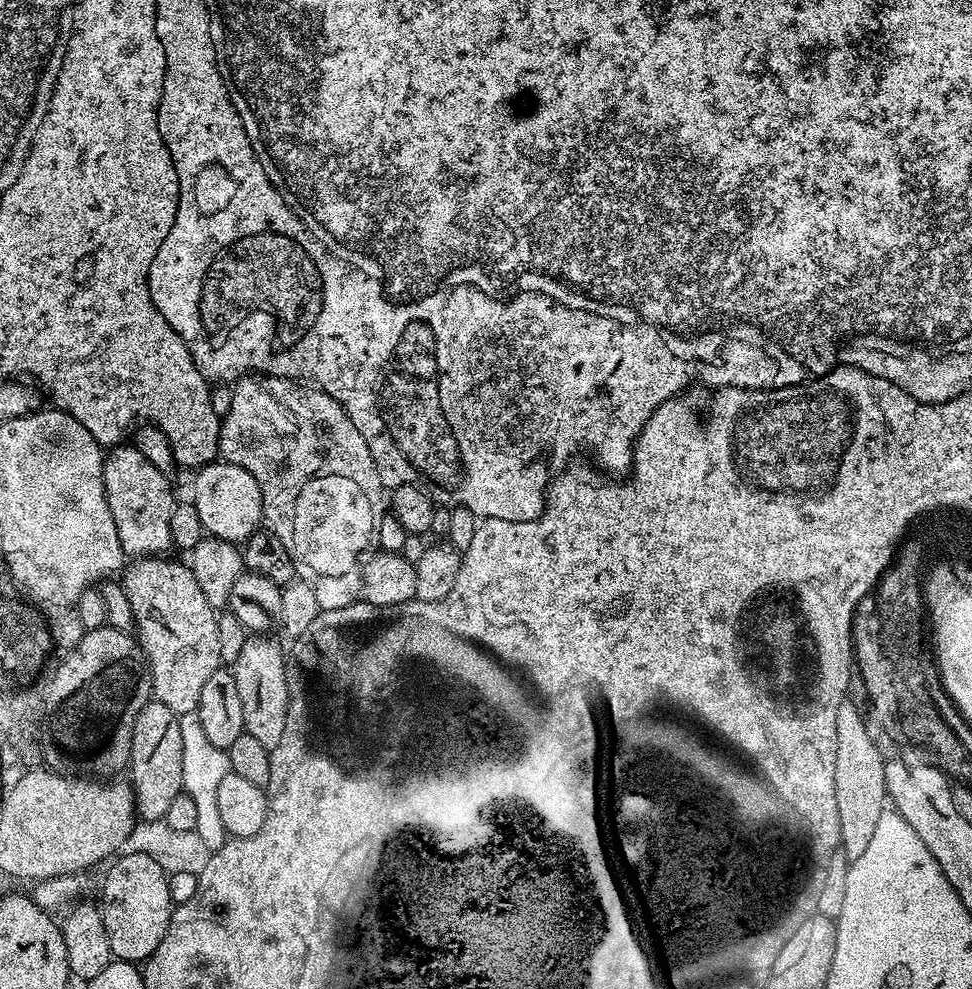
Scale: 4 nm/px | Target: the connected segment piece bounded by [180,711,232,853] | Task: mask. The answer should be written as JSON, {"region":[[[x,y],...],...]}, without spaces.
{"region":[[[197,711],[187,712],[180,717],[182,726],[182,782],[184,791],[190,798],[194,798],[194,806],[198,809],[198,826],[196,833],[198,838],[208,848],[209,853],[214,853],[226,843],[226,833],[222,826],[222,818],[218,814],[218,786],[222,778],[232,771],[228,761],[228,753],[211,744],[206,738],[205,731],[199,721]]]}

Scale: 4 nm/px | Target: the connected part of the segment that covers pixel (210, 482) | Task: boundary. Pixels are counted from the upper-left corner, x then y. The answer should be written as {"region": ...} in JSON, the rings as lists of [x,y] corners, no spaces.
{"region":[[[213,462],[205,464],[195,476],[194,503],[198,510],[198,518],[202,518],[205,533],[237,546],[243,545],[257,532],[264,519],[262,490],[258,490],[258,482],[254,482],[254,474],[250,474],[250,470],[242,470],[242,466]]]}

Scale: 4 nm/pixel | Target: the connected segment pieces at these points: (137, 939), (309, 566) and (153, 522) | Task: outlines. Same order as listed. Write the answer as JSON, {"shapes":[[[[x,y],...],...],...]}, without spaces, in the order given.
{"shapes":[[[[125,851],[117,855],[107,868],[98,907],[106,926],[110,950],[115,959],[143,962],[158,950],[158,942],[162,942],[172,917],[174,905],[170,898],[169,873],[144,852]]],[[[344,474],[310,482],[300,494],[296,512],[292,512],[288,520],[290,542],[294,544],[285,548],[294,552],[297,577],[312,574],[332,582],[350,570],[362,570],[362,557],[369,551],[368,547],[373,547],[376,525],[382,515],[380,498],[382,488],[366,488]]],[[[117,446],[104,458],[104,493],[110,506],[110,514],[114,518],[114,526],[118,526],[118,542],[122,546],[125,557],[128,558],[160,558],[167,548],[173,547],[170,534],[170,514],[174,507],[172,488],[168,480],[139,452],[129,446]]]]}

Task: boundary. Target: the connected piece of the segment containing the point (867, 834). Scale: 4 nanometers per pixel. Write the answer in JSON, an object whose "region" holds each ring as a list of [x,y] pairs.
{"region":[[[846,698],[839,704],[835,714],[835,766],[832,773],[841,849],[850,862],[862,856],[886,808],[886,758],[882,756],[867,727],[865,715],[862,716],[851,699]]]}

